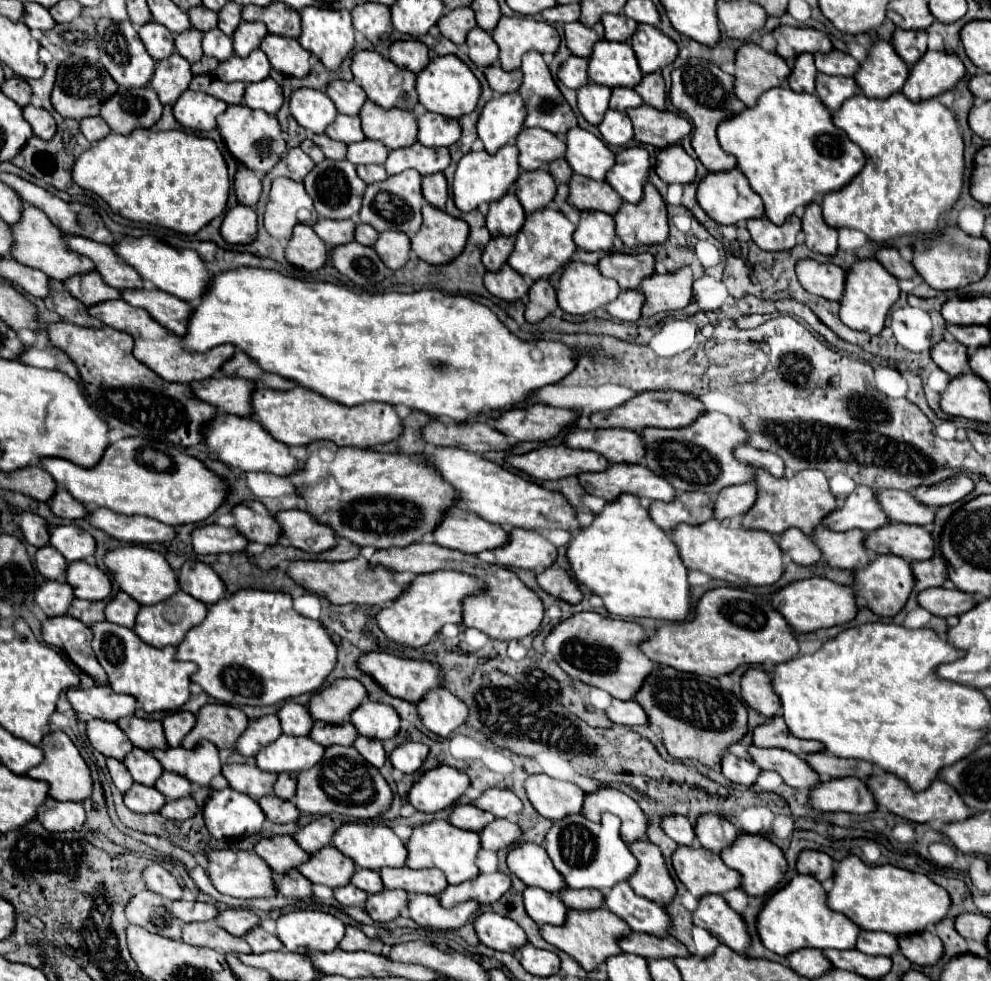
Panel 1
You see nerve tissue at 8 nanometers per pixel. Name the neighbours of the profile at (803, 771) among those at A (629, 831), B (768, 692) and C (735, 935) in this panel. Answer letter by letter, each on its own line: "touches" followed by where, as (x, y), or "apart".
A: apart
B: apart
C: apart

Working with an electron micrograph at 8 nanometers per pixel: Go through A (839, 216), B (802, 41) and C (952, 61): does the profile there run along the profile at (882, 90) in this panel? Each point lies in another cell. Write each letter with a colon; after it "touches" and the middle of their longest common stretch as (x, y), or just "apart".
A: touches (878, 97)
B: apart
C: touches (906, 79)

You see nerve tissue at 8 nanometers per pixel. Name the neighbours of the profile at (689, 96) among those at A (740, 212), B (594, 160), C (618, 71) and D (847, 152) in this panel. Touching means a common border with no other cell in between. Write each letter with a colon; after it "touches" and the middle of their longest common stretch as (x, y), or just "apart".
A: touches (722, 170)
B: apart
C: apart
D: touches (718, 139)

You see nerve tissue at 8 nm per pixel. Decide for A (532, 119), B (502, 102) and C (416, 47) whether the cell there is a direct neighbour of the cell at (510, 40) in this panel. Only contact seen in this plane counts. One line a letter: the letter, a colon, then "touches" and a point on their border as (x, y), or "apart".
A: touches (530, 51)
B: apart
C: apart

